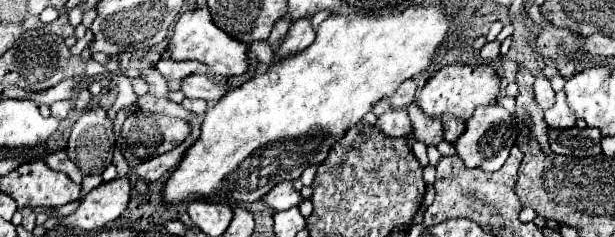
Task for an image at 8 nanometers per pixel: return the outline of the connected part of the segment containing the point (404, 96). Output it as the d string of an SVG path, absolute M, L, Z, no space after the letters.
M406 80L406 82L394 92L394 96L384 98L384 100L380 100L380 102L374 106L374 114L380 116L380 114L384 114L386 110L392 110L392 108L406 108L408 102L414 100L416 88L418 88L418 86L416 86L414 80Z

